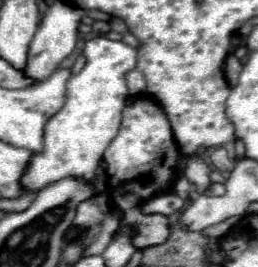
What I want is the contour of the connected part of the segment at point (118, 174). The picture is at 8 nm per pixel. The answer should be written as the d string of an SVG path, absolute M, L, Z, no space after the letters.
M149 97L129 99L129 103L123 109L121 129L117 137L111 141L111 145L105 149L103 161L105 161L109 183L111 183L113 203L117 209L123 211L123 225L137 227L137 235L133 239L137 249L159 245L169 237L167 217L165 215L145 215L141 213L139 205L153 195L165 193L171 187L177 175L179 157L181 153L175 145L173 131L171 131L171 125L167 123L163 107L153 103Z

